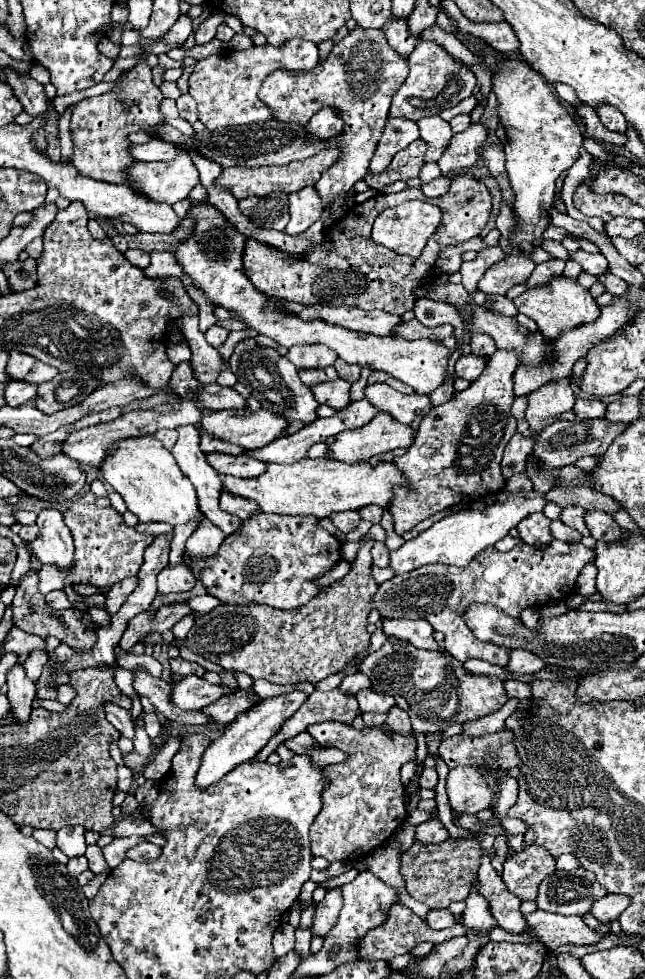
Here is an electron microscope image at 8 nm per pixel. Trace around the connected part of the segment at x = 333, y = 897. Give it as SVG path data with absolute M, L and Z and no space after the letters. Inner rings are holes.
M332 888L326 892L326 898L318 904L314 914L314 924L310 930L324 936L336 924L340 910L342 910L342 892L340 888Z

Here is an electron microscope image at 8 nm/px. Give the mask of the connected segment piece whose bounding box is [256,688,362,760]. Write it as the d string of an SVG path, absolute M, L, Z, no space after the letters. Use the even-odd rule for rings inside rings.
M338 688L330 690L330 692L318 692L314 690L306 704L292 716L286 720L286 724L282 726L278 736L272 736L272 740L258 752L258 760L266 760L286 738L296 736L298 732L306 730L306 726L310 726L312 722L322 722L322 720L336 720L336 722L344 722L344 724L352 724L352 720L356 716L360 716L360 708L356 704L354 694L346 694Z

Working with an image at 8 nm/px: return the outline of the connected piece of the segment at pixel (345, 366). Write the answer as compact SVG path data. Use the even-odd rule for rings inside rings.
M338 358L336 364L334 364L334 368L336 368L338 376L340 376L342 380L350 382L350 384L360 378L360 366L358 366L358 364L348 364L348 362L344 362L344 360Z

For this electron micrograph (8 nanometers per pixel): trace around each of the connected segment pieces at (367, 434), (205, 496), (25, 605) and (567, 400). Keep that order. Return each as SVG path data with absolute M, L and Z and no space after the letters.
M380 412L366 426L340 432L336 442L328 446L326 458L340 460L346 464L358 464L376 454L390 452L396 448L408 448L414 442L414 430L398 424L392 416Z
M180 426L180 428L178 428L178 434L180 434L180 438L178 438L176 446L172 448L172 456L176 458L180 470L192 480L192 484L194 484L194 488L196 488L196 492L198 492L200 512L202 512L208 520L212 520L226 536L240 532L242 520L240 520L238 516L232 516L232 514L222 512L220 506L218 506L218 498L220 498L220 490L222 490L222 488L220 488L220 476L216 476L214 468L212 468L212 466L208 464L208 460L206 460L206 454L200 450L200 434L198 434L198 430L196 430L194 426Z
M28 574L22 578L22 582L16 586L16 596L12 602L12 612L14 612L14 620L16 626L28 634L36 634L36 636L56 636L60 642L72 646L76 652L88 652L92 648L92 644L96 642L96 634L94 628L86 630L84 624L80 622L80 612L74 612L72 608L68 610L54 610L48 608L48 604L44 602L44 596L38 592L38 576L36 574Z
M568 378L554 380L552 384L546 384L544 388L538 388L528 396L528 410L526 420L532 430L540 432L546 424L552 424L558 420L558 416L566 410L572 410L576 402L572 384Z

